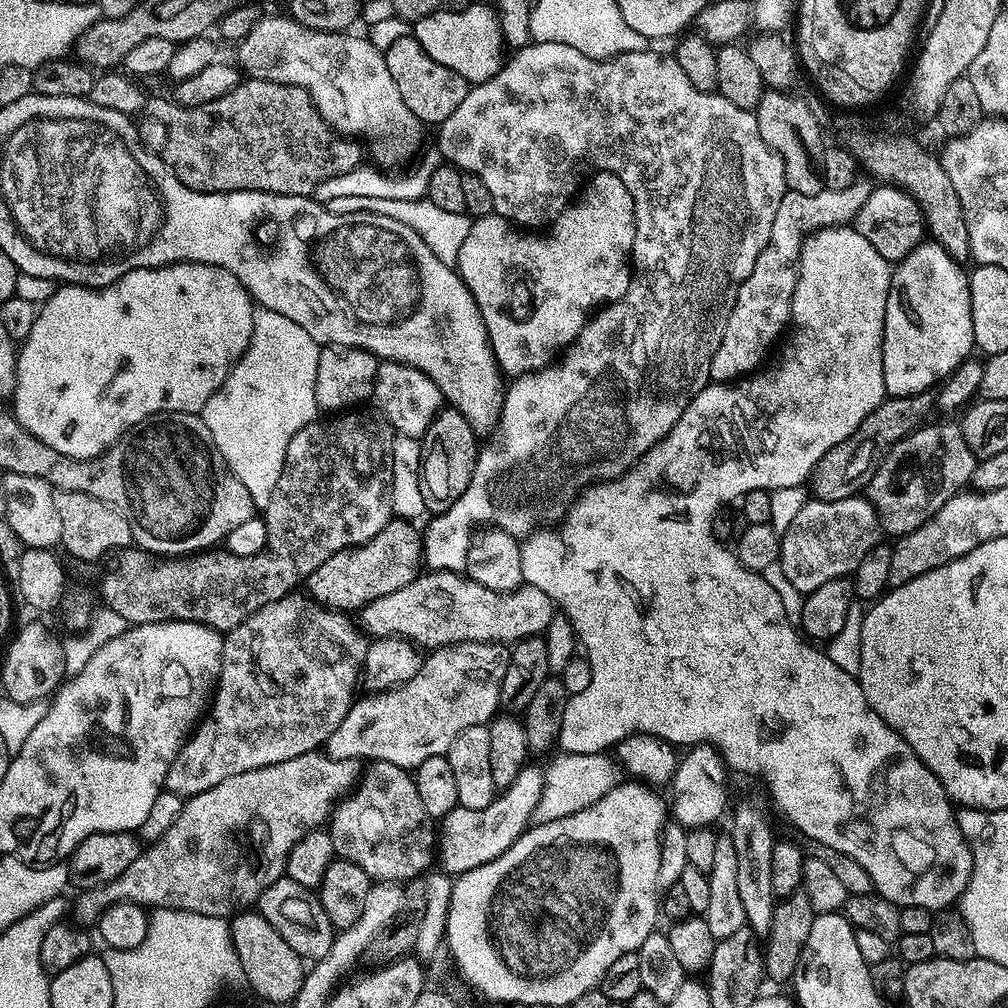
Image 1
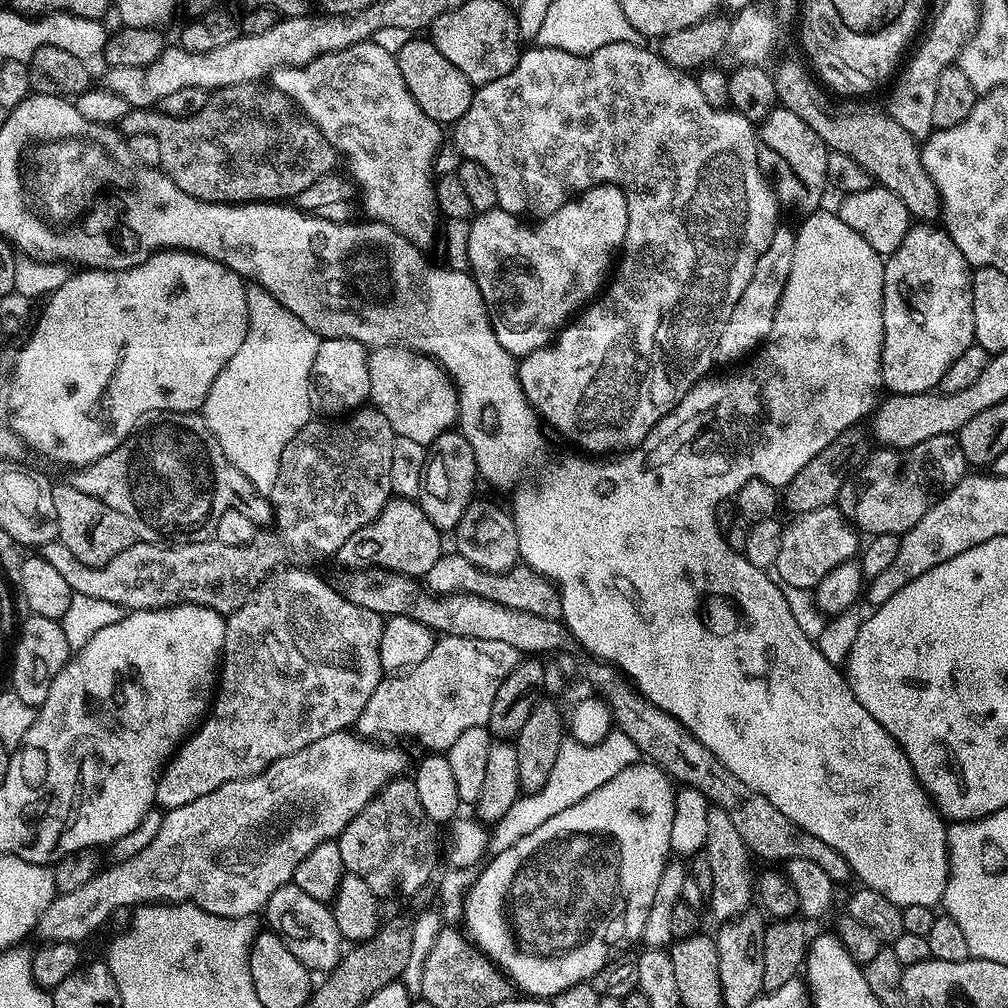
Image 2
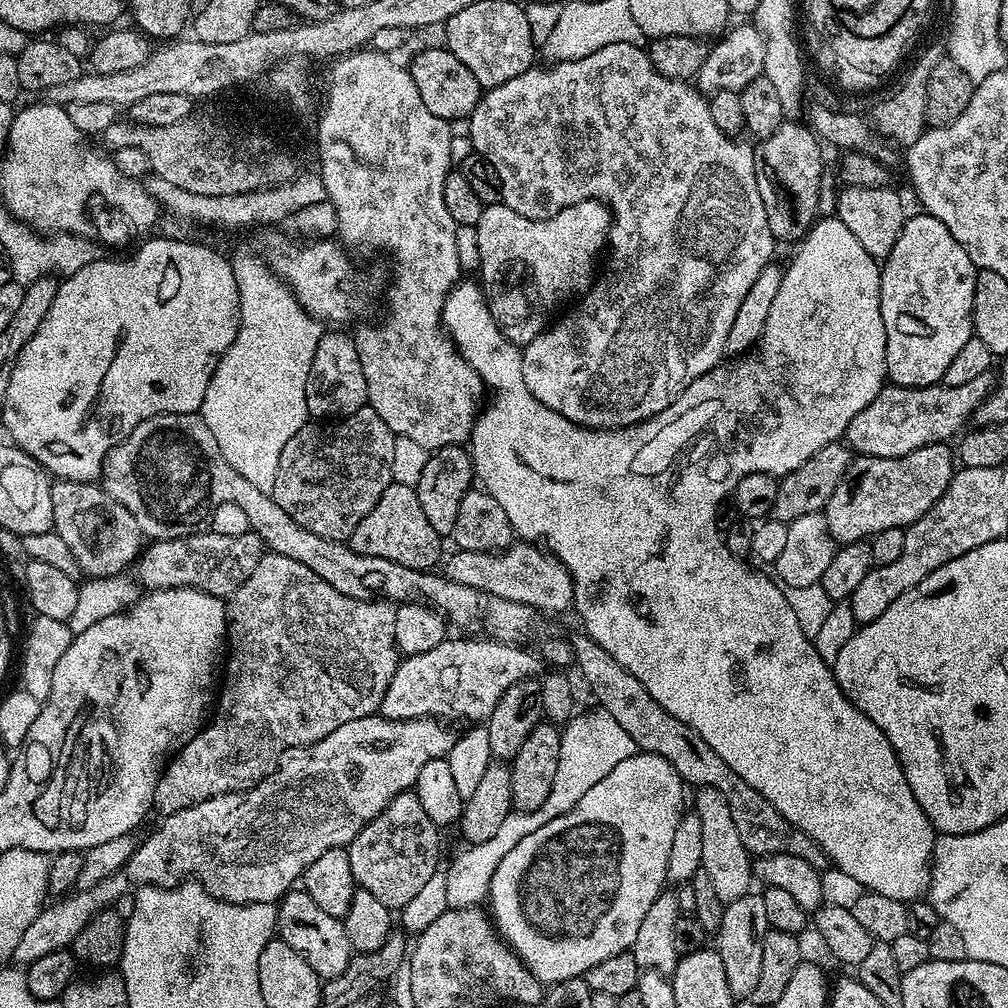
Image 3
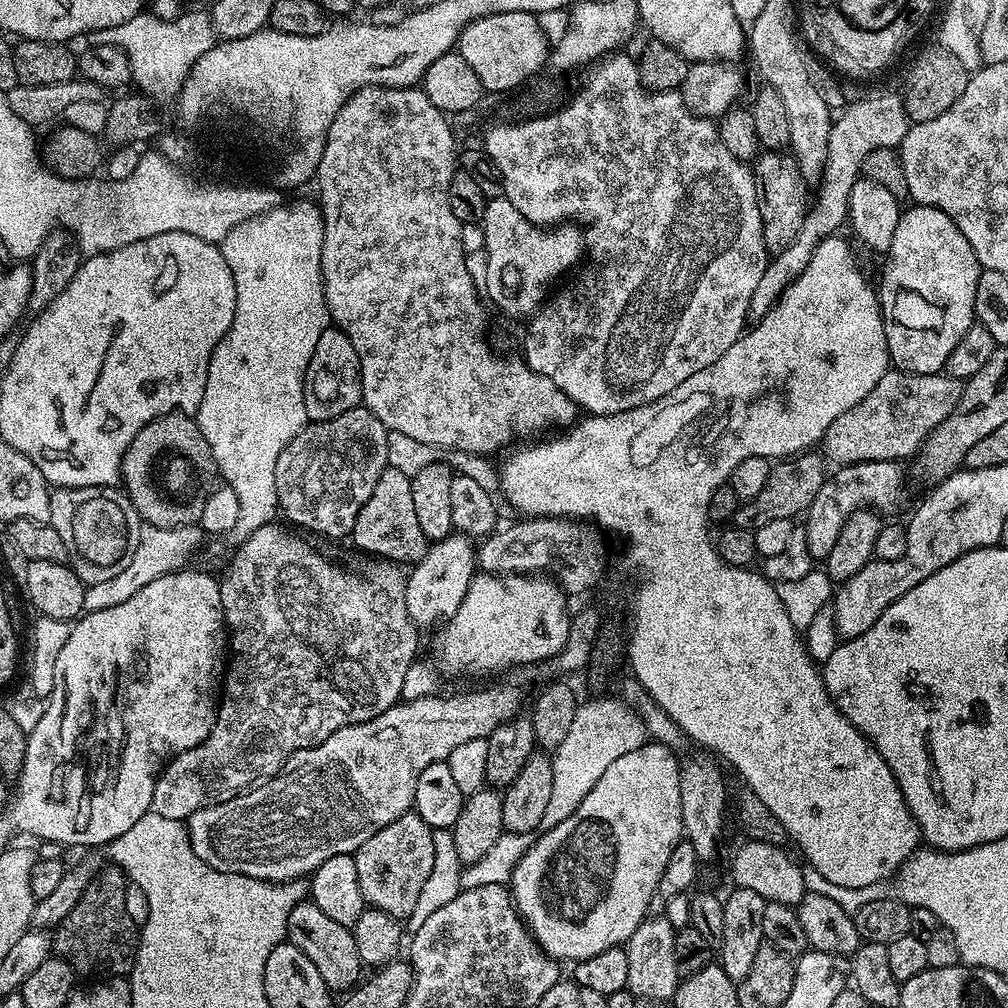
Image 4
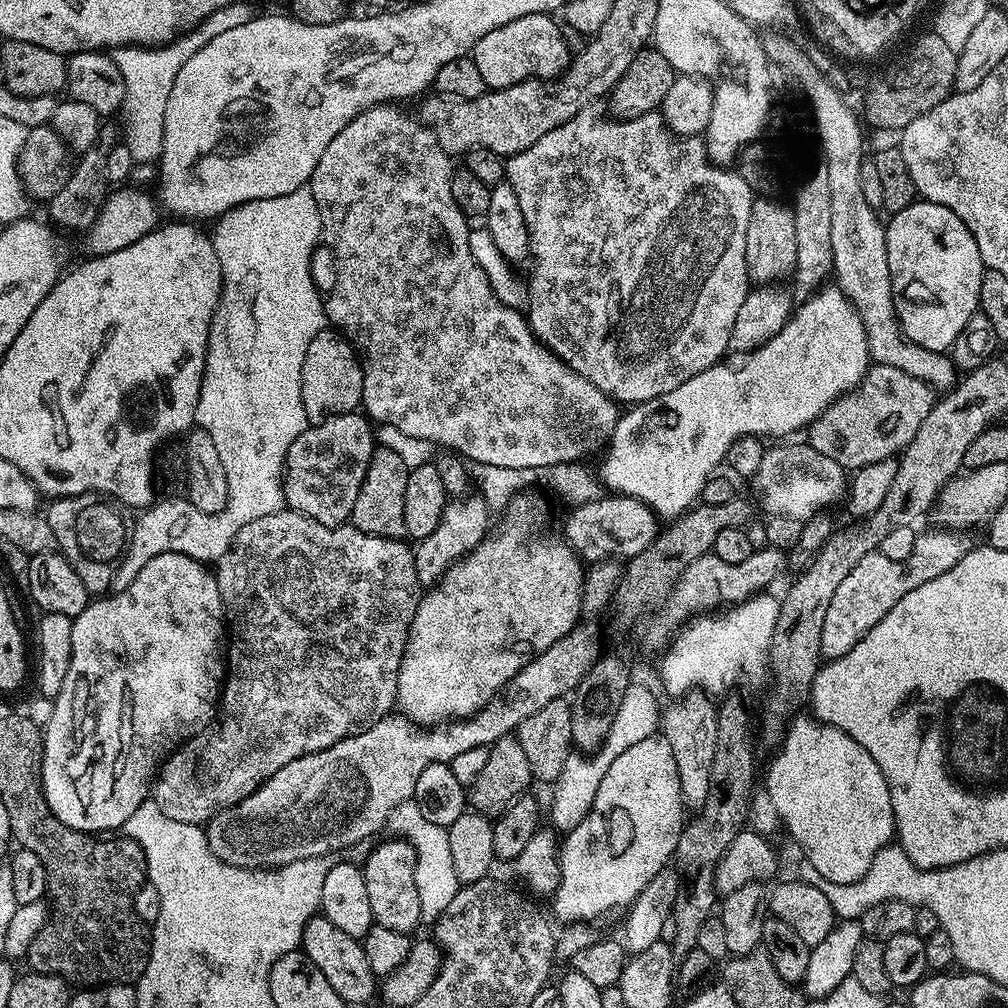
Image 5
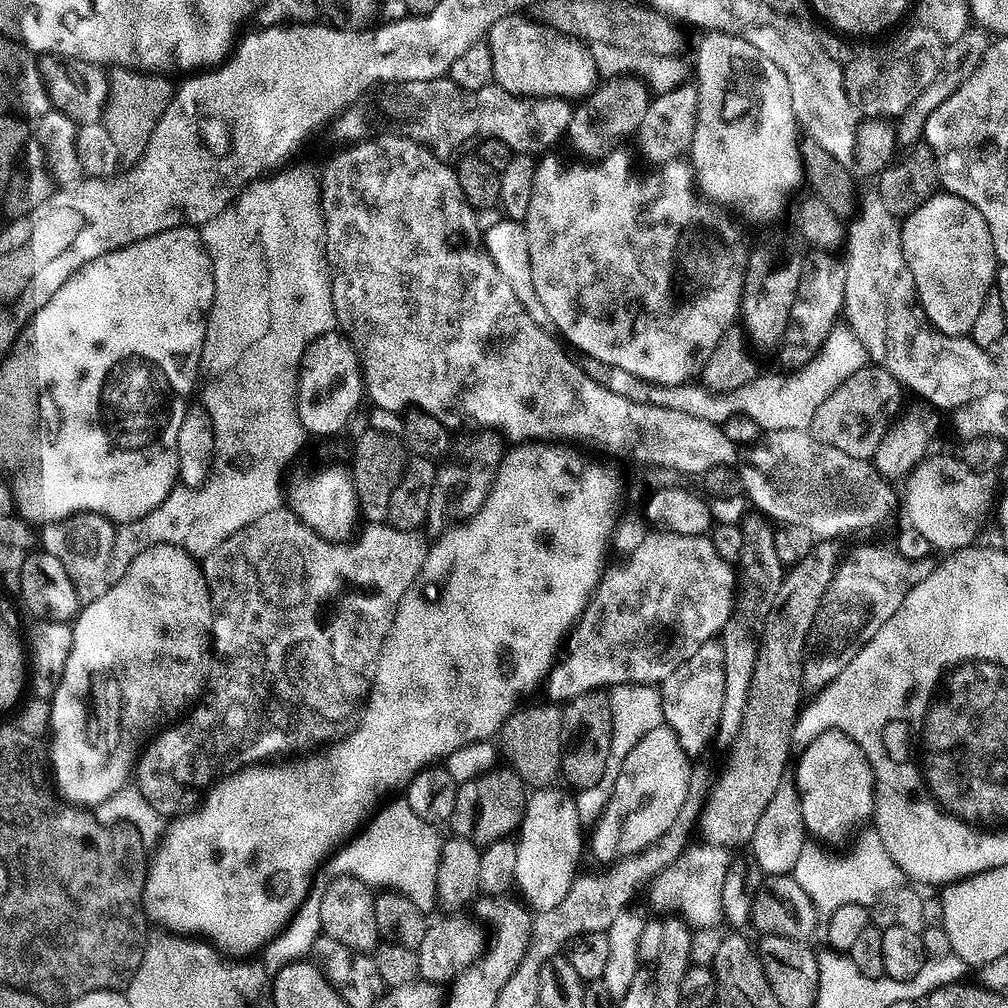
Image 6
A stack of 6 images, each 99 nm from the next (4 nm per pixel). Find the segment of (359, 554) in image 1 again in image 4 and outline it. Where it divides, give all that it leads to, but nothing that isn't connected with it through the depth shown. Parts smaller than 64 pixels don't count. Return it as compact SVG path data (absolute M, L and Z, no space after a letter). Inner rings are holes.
M392 467L385 469L374 487L374 492L358 512L350 540L362 551L369 552L372 555L369 557L387 560L401 566L416 564L425 556L430 542L426 534L422 534L422 526L418 526L411 476L402 474L400 470Z

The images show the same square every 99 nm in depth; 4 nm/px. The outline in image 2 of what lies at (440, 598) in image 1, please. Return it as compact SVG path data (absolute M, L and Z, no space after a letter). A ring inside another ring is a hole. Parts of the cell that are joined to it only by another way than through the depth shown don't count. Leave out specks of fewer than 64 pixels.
M455 550L449 552L449 556L448 553L441 554L438 562L434 562L434 566L430 566L428 573L422 577L423 587L427 591L433 594L480 596L482 599L538 618L561 619L562 602L560 601L560 593L556 590L556 585L551 580L539 576L533 568L515 566L502 574L486 572L484 569L472 565L466 558L460 556L459 552Z

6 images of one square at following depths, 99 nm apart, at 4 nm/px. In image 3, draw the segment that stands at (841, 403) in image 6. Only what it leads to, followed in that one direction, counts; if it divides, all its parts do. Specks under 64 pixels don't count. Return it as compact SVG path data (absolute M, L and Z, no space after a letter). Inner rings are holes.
M992 372L981 374L963 386L950 386L943 382L925 388L885 386L866 410L854 414L843 439L856 456L874 458L898 458L927 444L951 441L951 436L955 437L965 427L964 422L973 417L977 406L995 387L996 376Z

